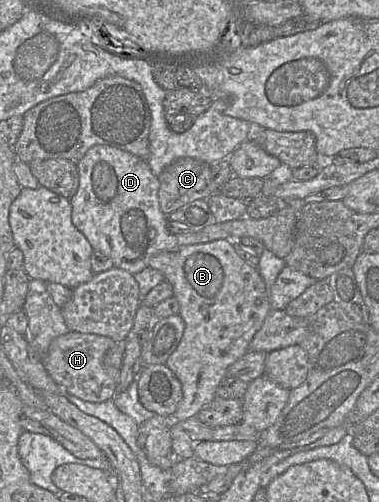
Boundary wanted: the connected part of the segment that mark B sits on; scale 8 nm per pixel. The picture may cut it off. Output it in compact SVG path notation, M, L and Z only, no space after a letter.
M219 239L205 244L182 246L180 249L176 249L174 251L161 252L150 259L149 267L160 271L163 274L165 280L167 280L172 285L173 296L177 299L180 306L179 315L182 317L185 324L185 329L180 343L176 347L176 349L170 354L165 363L165 365L177 377L182 388L182 400L178 405L177 410L171 417L166 417L171 419L172 425L173 423L178 423L181 421L185 421L189 418L195 417L204 406L208 405L216 398L216 389L220 382L226 378L225 374L227 368L250 350L250 343L255 333L261 328L266 316L271 310L270 301L264 280L259 274L258 269L249 265L244 260L242 260L239 255L237 255L234 250L232 240Z

